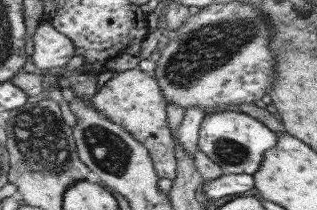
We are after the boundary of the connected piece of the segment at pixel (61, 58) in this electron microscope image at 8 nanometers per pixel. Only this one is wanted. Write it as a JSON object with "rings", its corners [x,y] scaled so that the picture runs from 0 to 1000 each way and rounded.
{"rings":[[[145,76],[120,90],[114,148],[101,167],[104,252],[95,281],[123,329],[202,319],[240,262],[227,186],[189,157]]]}

